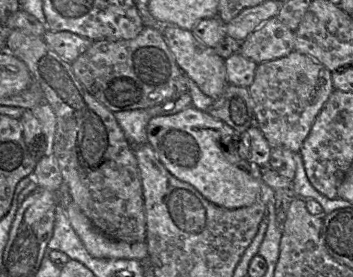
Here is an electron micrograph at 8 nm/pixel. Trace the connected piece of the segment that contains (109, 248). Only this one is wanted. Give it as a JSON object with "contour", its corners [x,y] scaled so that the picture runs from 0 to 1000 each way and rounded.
{"contour":[[[207,726],[190,744],[187,776],[258,924],[278,935],[416,942],[422,917],[414,870],[363,877],[300,852],[266,819]]]}

